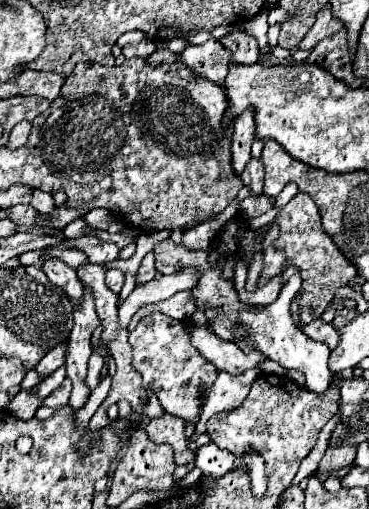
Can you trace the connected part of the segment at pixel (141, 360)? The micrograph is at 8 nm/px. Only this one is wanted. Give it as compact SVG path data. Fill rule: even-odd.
M153 313L151 317L143 317L137 327L129 331L129 343L133 347L133 367L143 375L145 387L155 391L163 409L181 417L185 423L197 425L207 393L219 371L191 345L191 329L185 323L185 319Z

